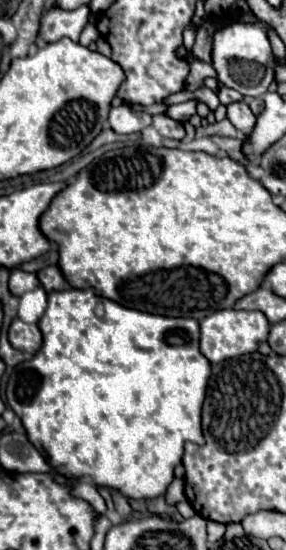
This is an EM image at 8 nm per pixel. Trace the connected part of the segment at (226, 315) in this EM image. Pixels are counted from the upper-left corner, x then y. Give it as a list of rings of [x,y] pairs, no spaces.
[[[222,309],[212,315],[208,315],[200,323],[202,339],[200,339],[200,349],[206,355],[210,363],[220,363],[230,357],[238,357],[244,353],[254,353],[258,351],[258,345],[266,341],[270,323],[262,311],[240,311],[240,309]]]

